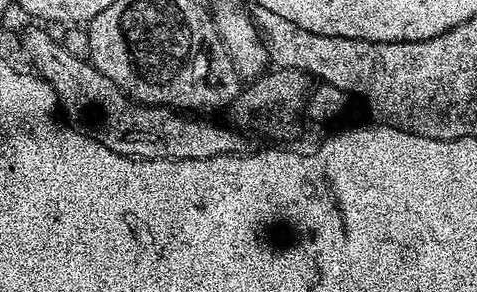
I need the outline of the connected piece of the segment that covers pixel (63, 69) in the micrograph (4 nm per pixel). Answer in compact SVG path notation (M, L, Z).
M24 28L23 53L42 80L53 87L62 116L78 132L109 147L109 151L126 157L140 157L143 161L180 161L181 159L209 159L228 155L243 155L249 146L238 128L226 129L214 125L211 119L200 119L186 112L169 109L165 105L142 105L128 93L121 91L113 79L105 79L90 60L83 60L67 51L63 44L46 33L46 28Z

